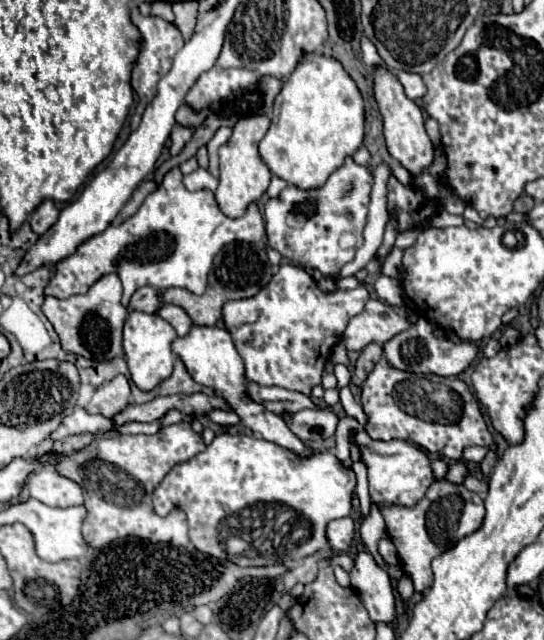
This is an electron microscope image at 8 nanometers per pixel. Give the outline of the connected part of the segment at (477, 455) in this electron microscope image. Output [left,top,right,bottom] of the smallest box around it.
[463,445,495,463]

